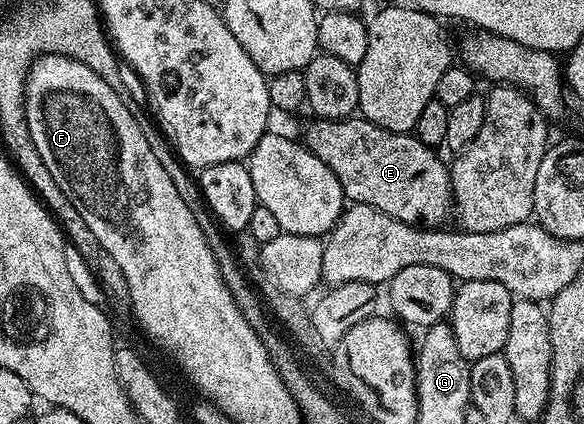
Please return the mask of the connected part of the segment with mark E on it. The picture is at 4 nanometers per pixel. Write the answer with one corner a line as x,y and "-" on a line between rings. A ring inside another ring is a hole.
361,115
345,117
343,121
314,119
311,122
304,129
304,144
335,173
347,202
376,207
376,211
384,211
384,215
392,215
392,219
400,219
409,225
442,227
447,224
446,216
451,216
454,200
454,193
450,190
450,170
447,162
442,162
434,154
437,152
413,132
388,131

